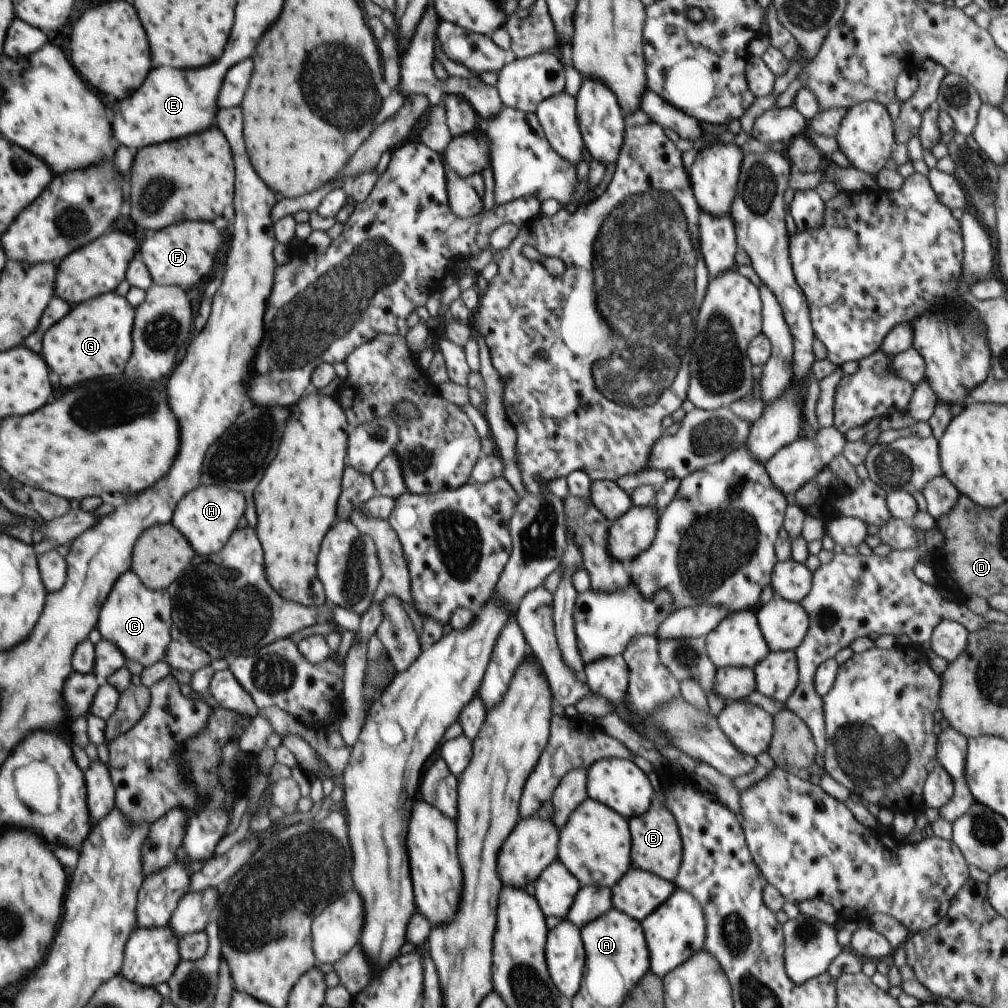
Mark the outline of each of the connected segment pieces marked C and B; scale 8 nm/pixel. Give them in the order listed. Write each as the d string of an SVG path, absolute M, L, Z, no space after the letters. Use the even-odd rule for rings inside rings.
M132 570L122 574L108 596L98 621L102 639L116 643L128 660L135 660L144 667L150 667L166 658L170 642L174 602L170 602L168 589L152 590L142 584Z
M662 802L652 805L642 816L627 819L632 837L631 866L661 876L670 882L678 874L683 857L683 842L674 815Z

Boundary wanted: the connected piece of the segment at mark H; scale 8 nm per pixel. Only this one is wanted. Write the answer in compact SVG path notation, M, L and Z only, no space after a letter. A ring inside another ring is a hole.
M199 484L192 492L182 497L170 523L189 539L197 556L208 557L222 550L224 544L228 544L230 534L238 528L238 522L246 509L246 500L241 491L220 485Z

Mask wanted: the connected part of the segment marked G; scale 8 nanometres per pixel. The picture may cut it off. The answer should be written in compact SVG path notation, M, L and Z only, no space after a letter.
M116 291L72 306L70 312L51 326L43 336L43 351L48 368L58 374L64 388L87 383L102 376L118 376L132 352L134 308Z

